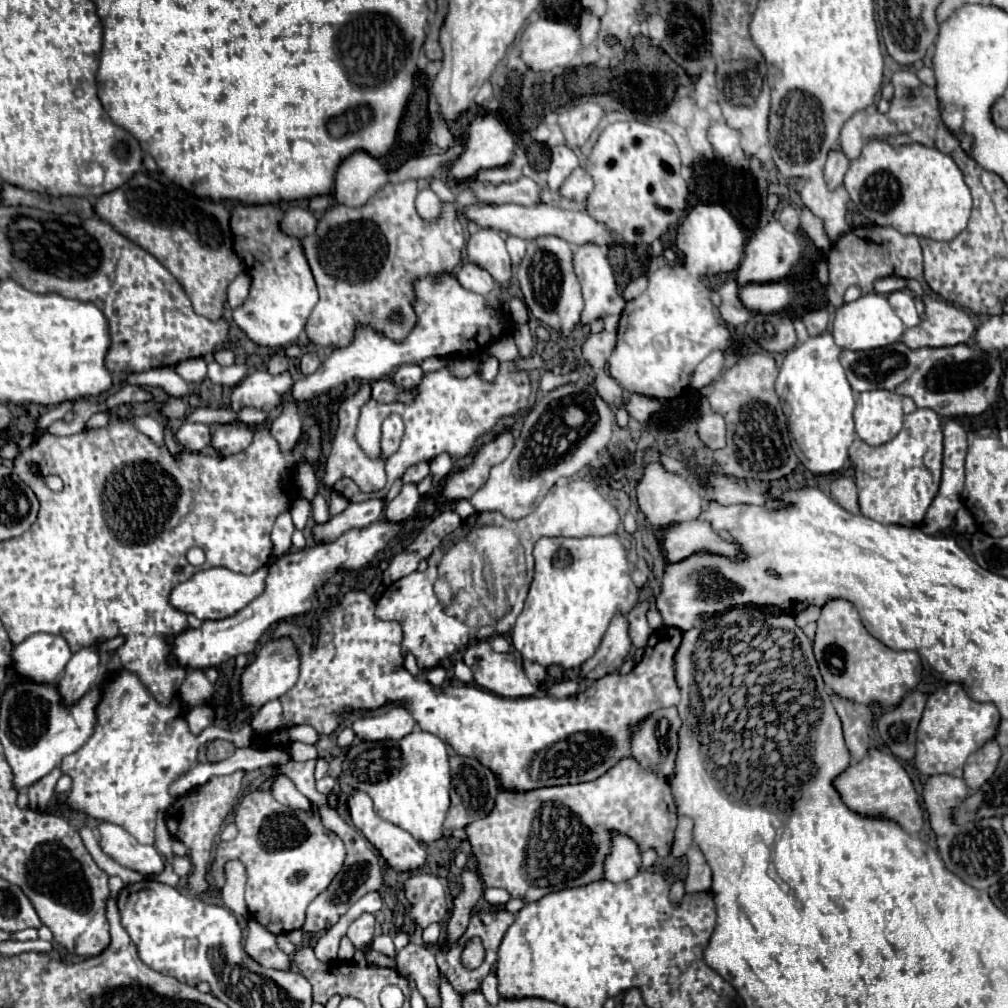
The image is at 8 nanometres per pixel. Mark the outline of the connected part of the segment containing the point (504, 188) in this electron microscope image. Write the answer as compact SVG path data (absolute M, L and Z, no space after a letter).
M519 178L515 182L479 182L471 180L465 186L477 196L483 204L521 204L521 206L535 206L539 204L539 184L529 178Z

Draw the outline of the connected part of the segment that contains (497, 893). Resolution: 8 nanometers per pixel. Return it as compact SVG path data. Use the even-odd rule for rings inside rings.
M489 888L489 890L485 890L485 900L491 906L505 906L509 902L509 898L511 898L509 892L505 892L501 888Z

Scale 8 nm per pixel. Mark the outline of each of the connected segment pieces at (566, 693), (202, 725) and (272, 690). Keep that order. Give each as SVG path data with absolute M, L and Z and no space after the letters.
M563 680L551 688L551 694L557 698L569 698L569 696L575 696L577 692L579 692L579 684L571 680Z
M201 704L201 706L195 706L189 710L187 714L187 722L189 722L189 728L193 734L199 734L203 732L207 726L211 726L215 720L215 712L209 704Z
M289 638L269 640L261 646L257 658L243 670L241 682L239 682L239 696L243 704L251 710L251 714L257 714L265 702L277 700L289 688L293 688L297 678L299 678L299 658L293 642Z

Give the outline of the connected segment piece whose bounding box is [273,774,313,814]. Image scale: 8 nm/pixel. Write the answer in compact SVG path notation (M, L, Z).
M279 774L279 776L275 778L275 782L273 782L273 796L275 796L275 800L279 800L281 804L285 804L285 806L289 806L289 808L297 808L297 810L301 810L301 812L313 814L313 808L311 808L309 800L295 788L295 784L293 784L287 776L283 776L283 774Z

